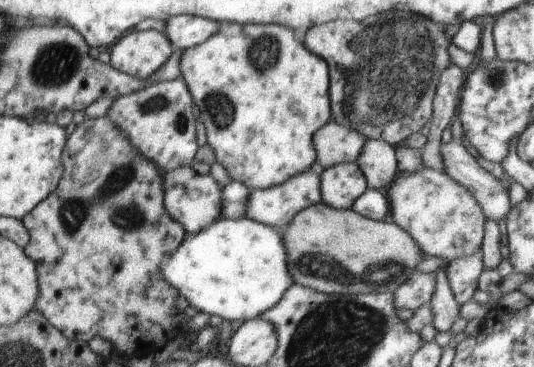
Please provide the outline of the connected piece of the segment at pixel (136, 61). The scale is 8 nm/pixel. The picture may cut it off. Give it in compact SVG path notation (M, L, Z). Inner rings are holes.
M136 29L112 46L110 65L119 72L148 78L167 62L173 52L174 48L164 33Z

